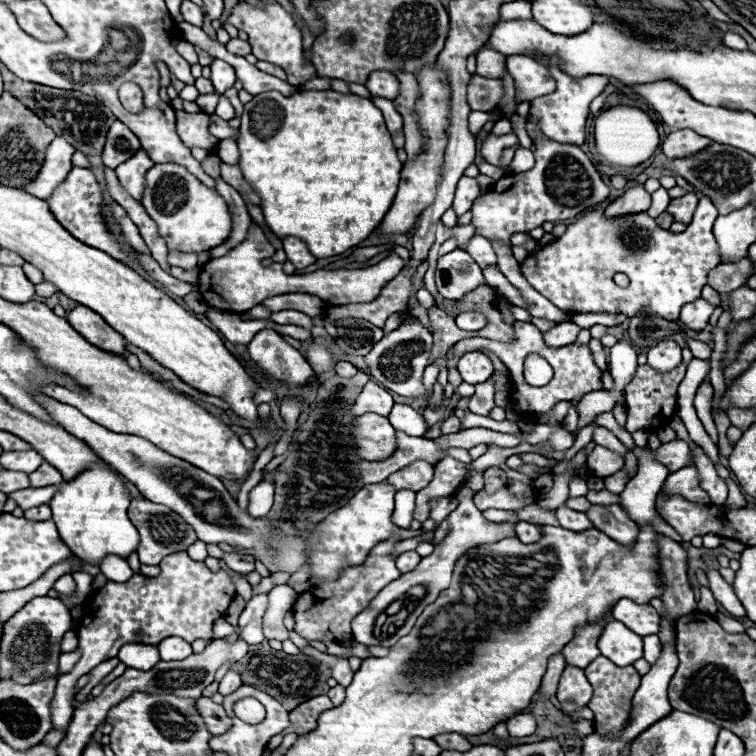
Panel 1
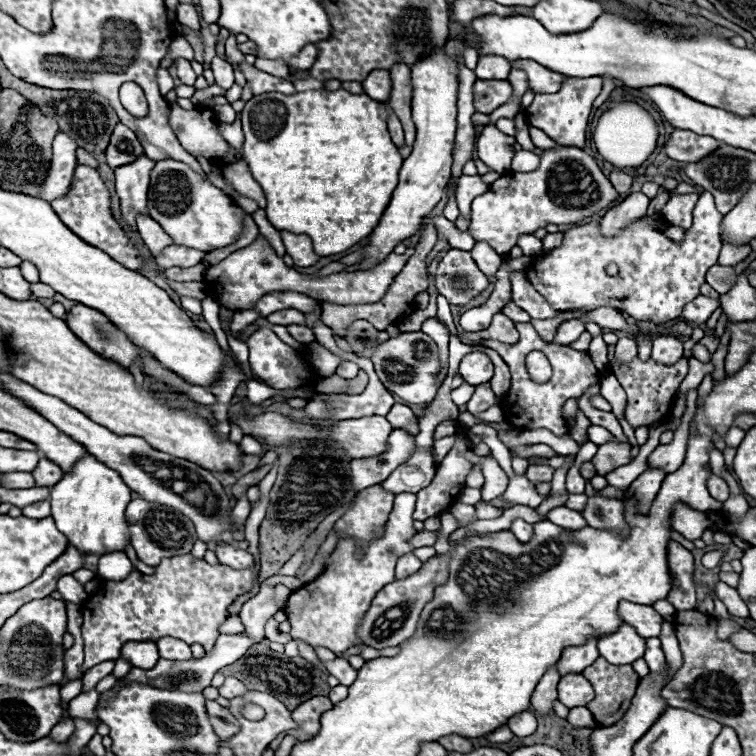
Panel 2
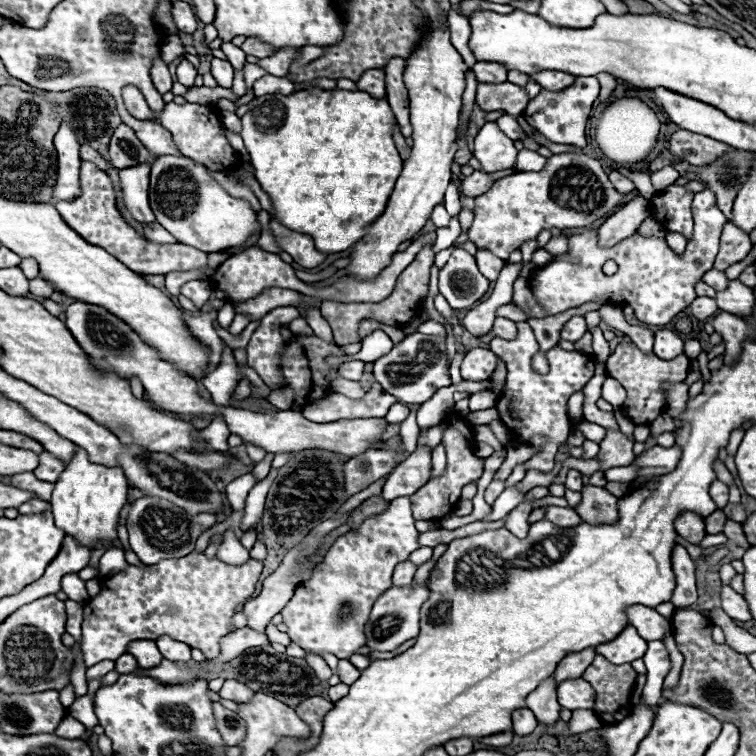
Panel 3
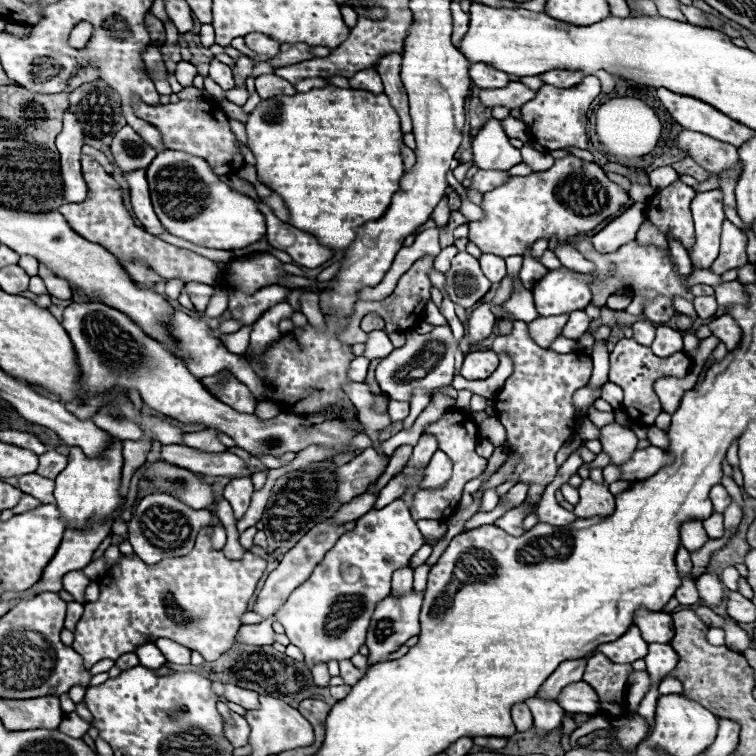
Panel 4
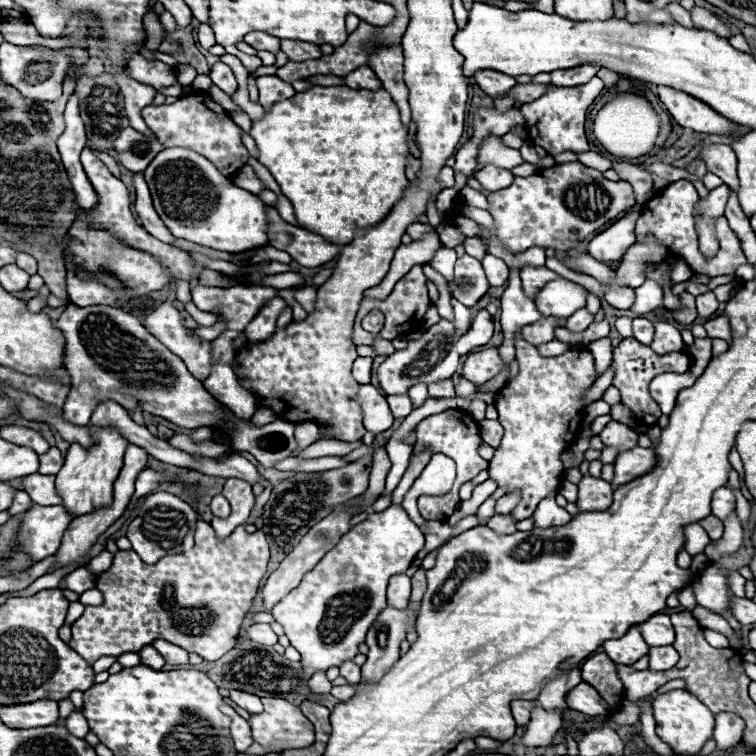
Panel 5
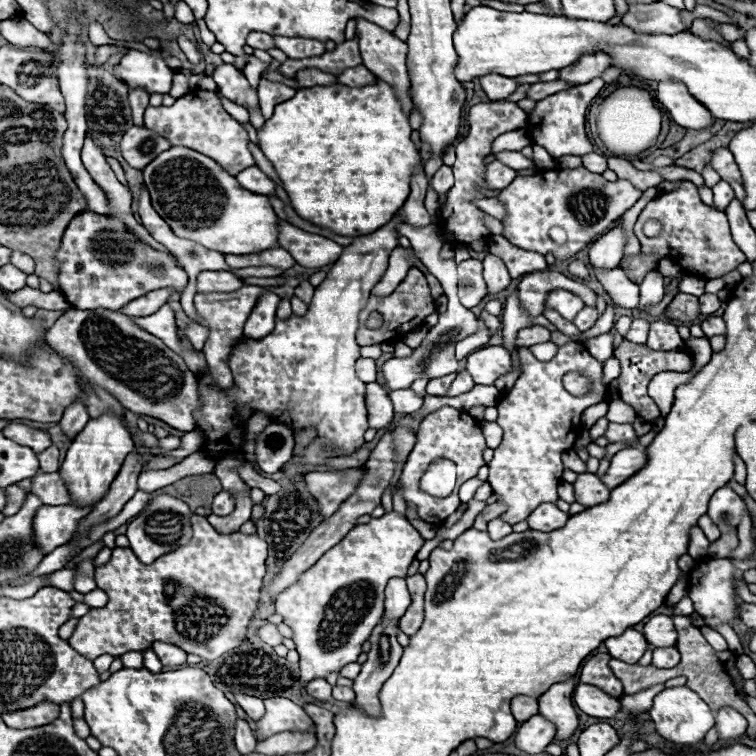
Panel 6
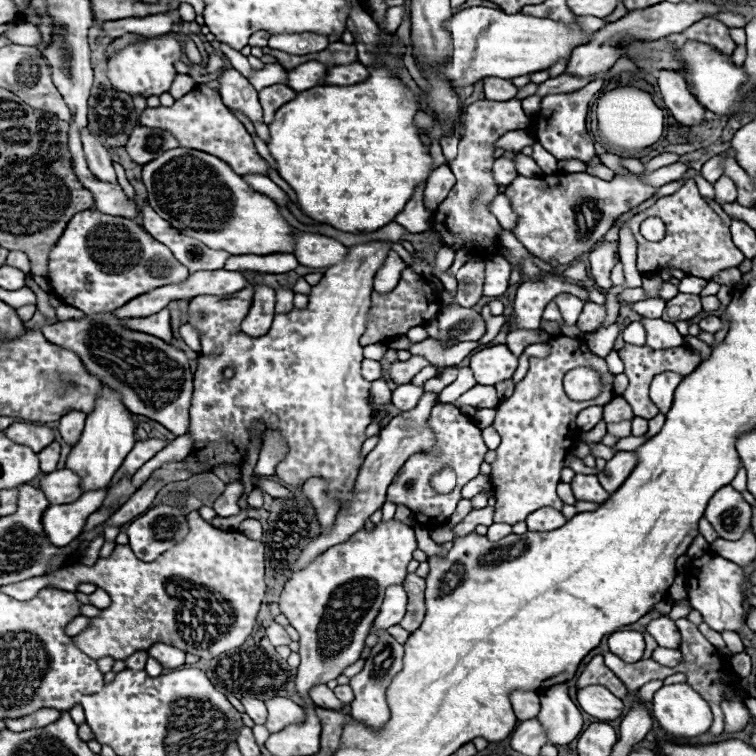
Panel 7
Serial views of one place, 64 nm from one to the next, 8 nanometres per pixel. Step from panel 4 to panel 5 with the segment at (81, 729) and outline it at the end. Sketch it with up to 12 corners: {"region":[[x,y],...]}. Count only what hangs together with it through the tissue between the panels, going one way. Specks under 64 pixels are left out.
{"region":[[80,712],[66,718],[66,730],[84,738],[88,734],[88,722]]}

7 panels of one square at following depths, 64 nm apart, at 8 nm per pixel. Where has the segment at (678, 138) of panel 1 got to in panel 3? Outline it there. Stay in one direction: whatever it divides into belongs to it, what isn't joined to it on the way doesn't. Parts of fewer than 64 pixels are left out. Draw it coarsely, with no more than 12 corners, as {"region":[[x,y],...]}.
{"region":[[678,130],[668,152],[694,166],[706,166],[730,146],[708,136]]}

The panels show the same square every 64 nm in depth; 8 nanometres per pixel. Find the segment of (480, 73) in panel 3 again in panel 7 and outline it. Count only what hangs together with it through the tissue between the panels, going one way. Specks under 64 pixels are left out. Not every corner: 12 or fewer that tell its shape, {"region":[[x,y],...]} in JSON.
{"region":[[484,78],[488,100],[512,100],[518,88],[504,78]]}

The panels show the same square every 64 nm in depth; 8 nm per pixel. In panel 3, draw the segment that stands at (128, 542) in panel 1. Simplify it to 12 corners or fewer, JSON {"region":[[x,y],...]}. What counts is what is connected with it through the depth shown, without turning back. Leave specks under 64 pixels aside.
{"region":[[78,450],[54,484],[58,528],[112,548],[128,482]]}

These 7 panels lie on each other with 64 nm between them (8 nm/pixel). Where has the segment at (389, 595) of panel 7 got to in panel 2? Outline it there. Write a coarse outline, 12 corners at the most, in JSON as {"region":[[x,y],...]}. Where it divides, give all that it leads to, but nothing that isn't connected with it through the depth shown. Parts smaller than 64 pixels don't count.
{"region":[[410,552],[396,564],[396,578],[406,578],[422,566]]}

